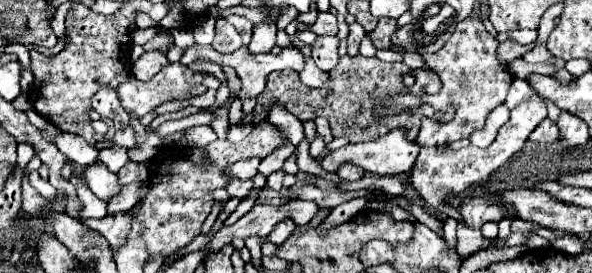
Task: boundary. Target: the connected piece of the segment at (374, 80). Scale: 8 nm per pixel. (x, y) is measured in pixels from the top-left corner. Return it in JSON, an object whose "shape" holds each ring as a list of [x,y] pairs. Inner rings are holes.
{"shape":[[[341,57],[339,63],[331,69],[329,79],[323,87],[313,89],[301,83],[297,71],[273,71],[267,77],[267,85],[263,93],[257,97],[257,105],[253,109],[253,125],[263,121],[267,117],[267,109],[271,103],[279,101],[287,111],[291,111],[299,121],[307,121],[313,117],[325,117],[331,123],[331,133],[333,137],[345,137],[351,143],[359,141],[375,141],[381,135],[389,133],[393,127],[399,125],[399,119],[405,117],[401,113],[399,117],[387,117],[387,121],[379,121],[379,117],[373,115],[373,105],[377,99],[391,97],[397,93],[411,93],[415,97],[421,95],[435,95],[439,91],[439,75],[431,69],[409,69],[403,61],[399,63],[385,63],[377,57]],[[413,75],[415,85],[409,89],[403,85],[403,77]]]}

